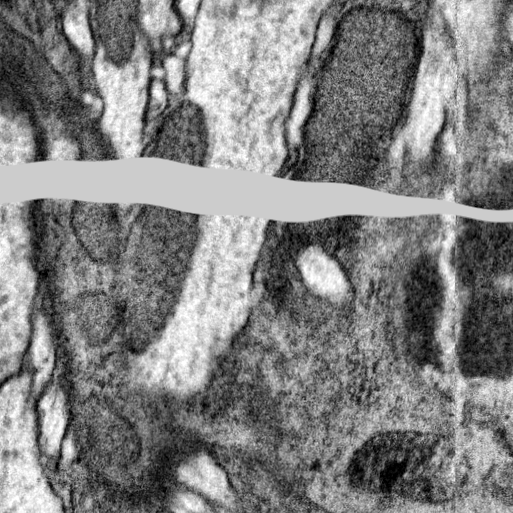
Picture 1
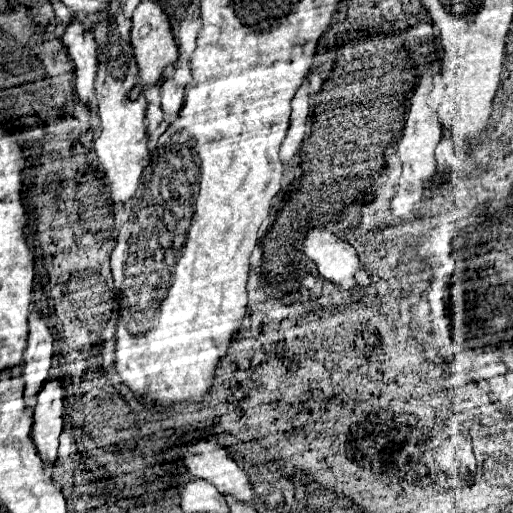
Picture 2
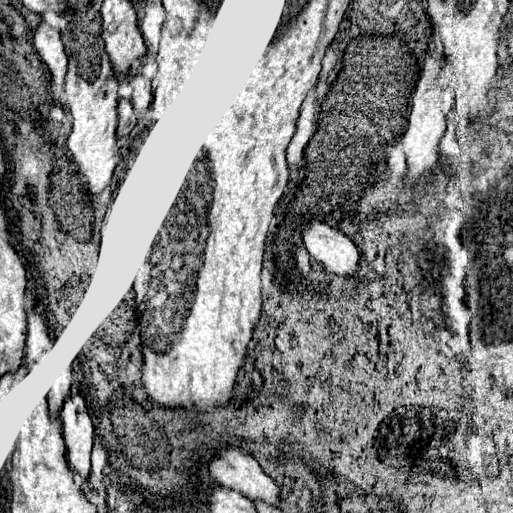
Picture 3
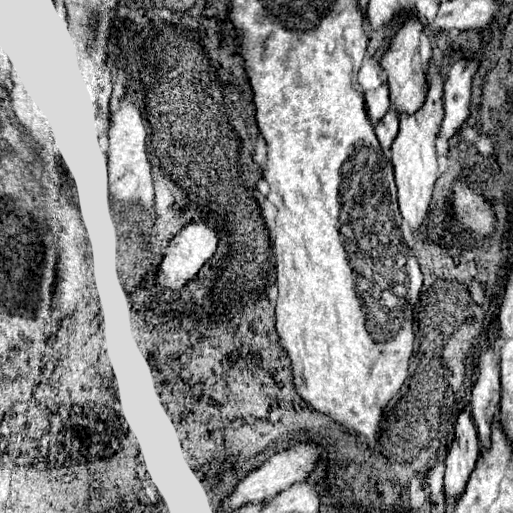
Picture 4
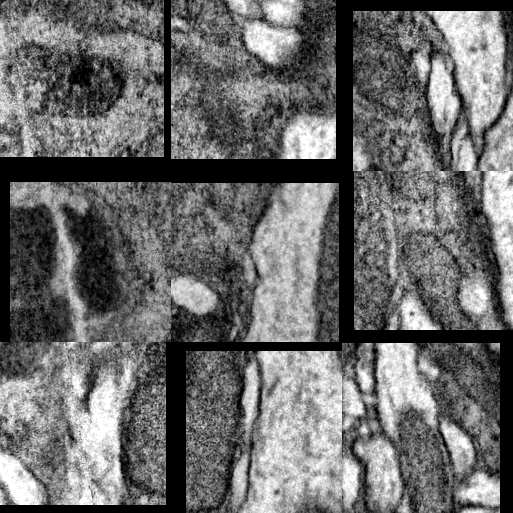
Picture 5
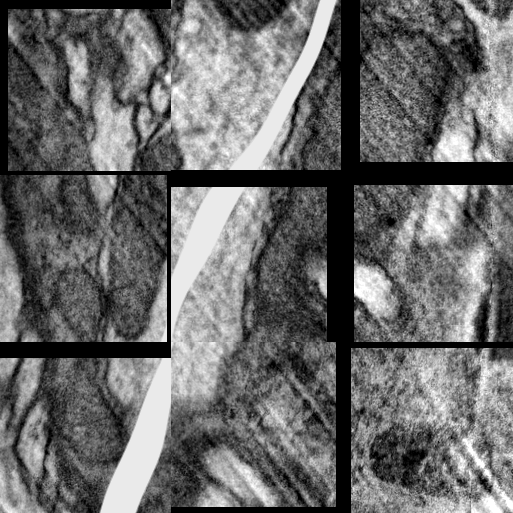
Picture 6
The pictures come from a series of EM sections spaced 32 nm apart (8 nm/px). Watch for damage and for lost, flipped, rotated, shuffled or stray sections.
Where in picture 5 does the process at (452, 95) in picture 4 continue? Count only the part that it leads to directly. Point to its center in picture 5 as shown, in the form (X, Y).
(463, 459)

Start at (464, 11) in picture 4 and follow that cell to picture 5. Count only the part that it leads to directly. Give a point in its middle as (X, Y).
(479, 488)

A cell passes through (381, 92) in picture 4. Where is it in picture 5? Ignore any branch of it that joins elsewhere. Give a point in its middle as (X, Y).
(351, 405)

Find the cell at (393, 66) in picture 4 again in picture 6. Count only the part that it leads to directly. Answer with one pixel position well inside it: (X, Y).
(140, 51)

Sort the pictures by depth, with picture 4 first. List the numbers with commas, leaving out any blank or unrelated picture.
4, 6, 2, 3, 1, 5

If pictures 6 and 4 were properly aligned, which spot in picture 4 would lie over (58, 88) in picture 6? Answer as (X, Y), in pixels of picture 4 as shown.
(478, 107)

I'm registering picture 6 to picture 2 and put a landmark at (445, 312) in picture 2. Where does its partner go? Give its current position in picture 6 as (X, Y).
(478, 333)

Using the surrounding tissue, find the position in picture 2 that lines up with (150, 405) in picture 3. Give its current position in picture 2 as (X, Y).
(124, 387)

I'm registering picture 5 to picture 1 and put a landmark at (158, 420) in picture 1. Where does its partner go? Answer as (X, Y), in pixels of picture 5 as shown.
(322, 84)

